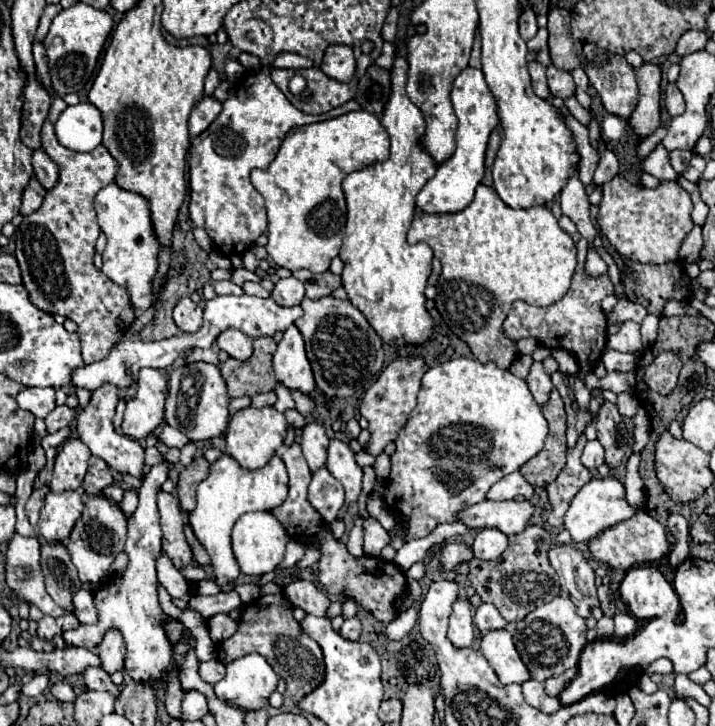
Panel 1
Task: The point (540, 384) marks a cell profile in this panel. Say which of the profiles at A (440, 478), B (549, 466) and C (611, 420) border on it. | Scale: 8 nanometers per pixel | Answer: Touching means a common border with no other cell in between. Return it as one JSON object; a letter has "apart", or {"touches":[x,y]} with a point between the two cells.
{"A":{"touches":[532,394]},"B":{"touches":[549,396]},"C":"apart"}

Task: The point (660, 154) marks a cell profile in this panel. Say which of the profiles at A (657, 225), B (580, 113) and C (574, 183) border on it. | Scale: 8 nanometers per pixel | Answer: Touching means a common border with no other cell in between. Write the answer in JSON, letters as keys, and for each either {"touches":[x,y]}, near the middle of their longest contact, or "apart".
{"A":{"touches":[668,180]},"B":"apart","C":"apart"}

